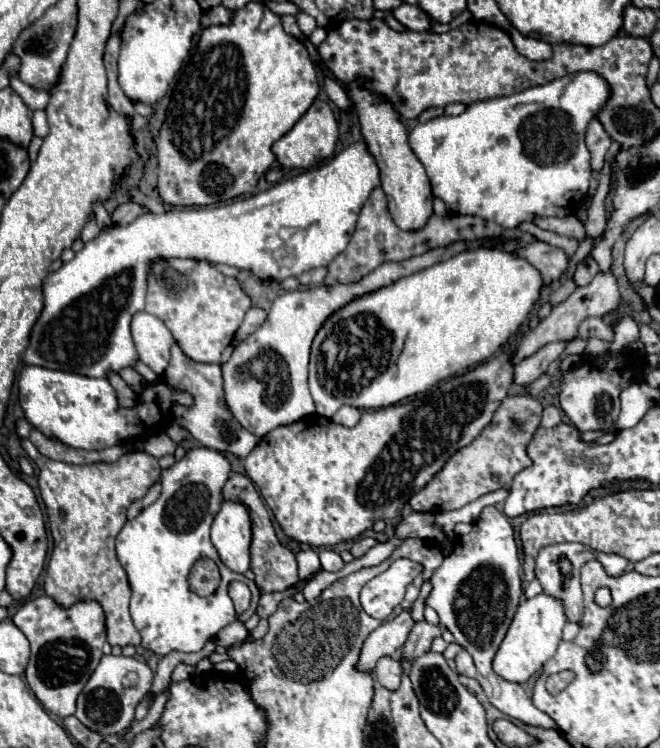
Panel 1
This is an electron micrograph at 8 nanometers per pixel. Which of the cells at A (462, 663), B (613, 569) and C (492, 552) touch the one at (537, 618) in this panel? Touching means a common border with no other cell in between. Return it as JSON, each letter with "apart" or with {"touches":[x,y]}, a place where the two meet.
{"A":"apart","B":{"touches":[559,599]},"C":{"touches":[499,646]}}

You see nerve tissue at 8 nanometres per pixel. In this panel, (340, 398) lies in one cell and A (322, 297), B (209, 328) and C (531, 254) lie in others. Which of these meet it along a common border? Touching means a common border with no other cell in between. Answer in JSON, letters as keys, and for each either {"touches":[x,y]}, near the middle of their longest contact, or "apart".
{"A":{"touches":[367,293]},"B":"apart","C":{"touches":[532,265]}}

